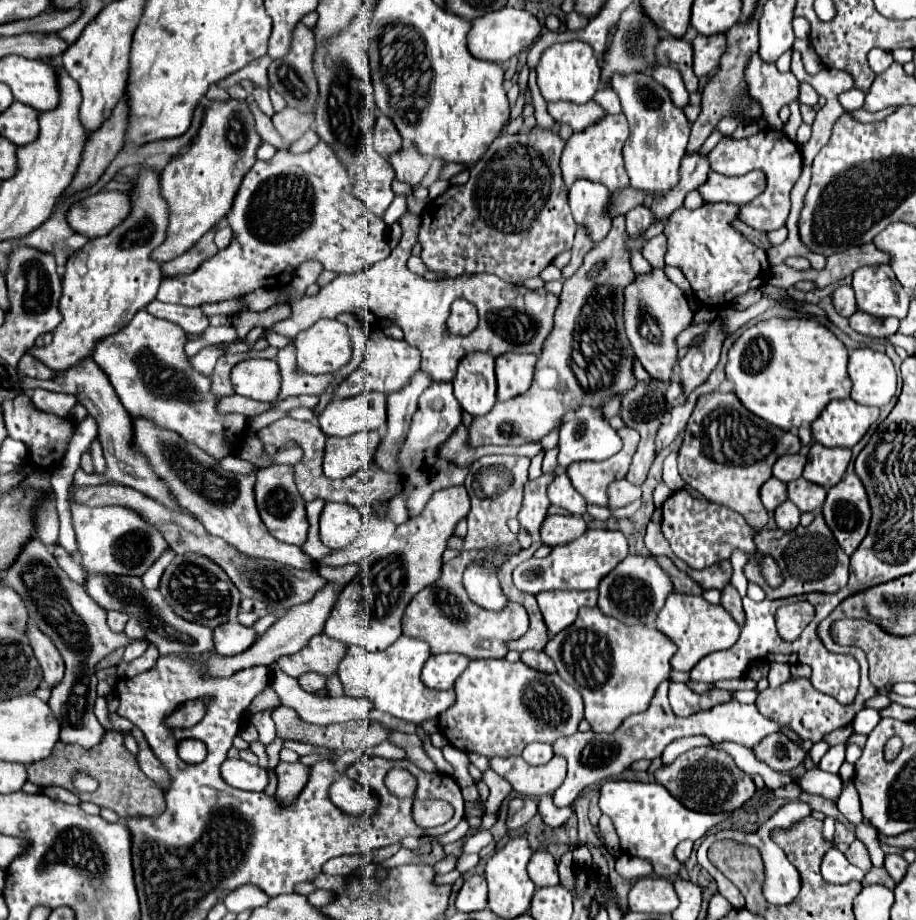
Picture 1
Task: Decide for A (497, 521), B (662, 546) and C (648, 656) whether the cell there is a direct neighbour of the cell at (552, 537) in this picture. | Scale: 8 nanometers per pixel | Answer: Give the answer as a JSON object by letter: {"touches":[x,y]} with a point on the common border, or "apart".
{"A":"apart","B":"apart","C":"apart"}

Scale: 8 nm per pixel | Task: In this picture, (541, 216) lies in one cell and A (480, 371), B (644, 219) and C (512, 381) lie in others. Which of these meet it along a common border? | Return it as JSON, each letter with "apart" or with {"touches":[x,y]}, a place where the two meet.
{"A":"apart","B":"apart","C":"apart"}

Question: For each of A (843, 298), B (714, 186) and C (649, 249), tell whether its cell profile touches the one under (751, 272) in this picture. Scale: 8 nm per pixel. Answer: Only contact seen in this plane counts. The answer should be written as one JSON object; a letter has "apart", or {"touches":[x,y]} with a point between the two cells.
{"A":"apart","B":{"touches":[722,202]},"C":{"touches":[666,248]}}

